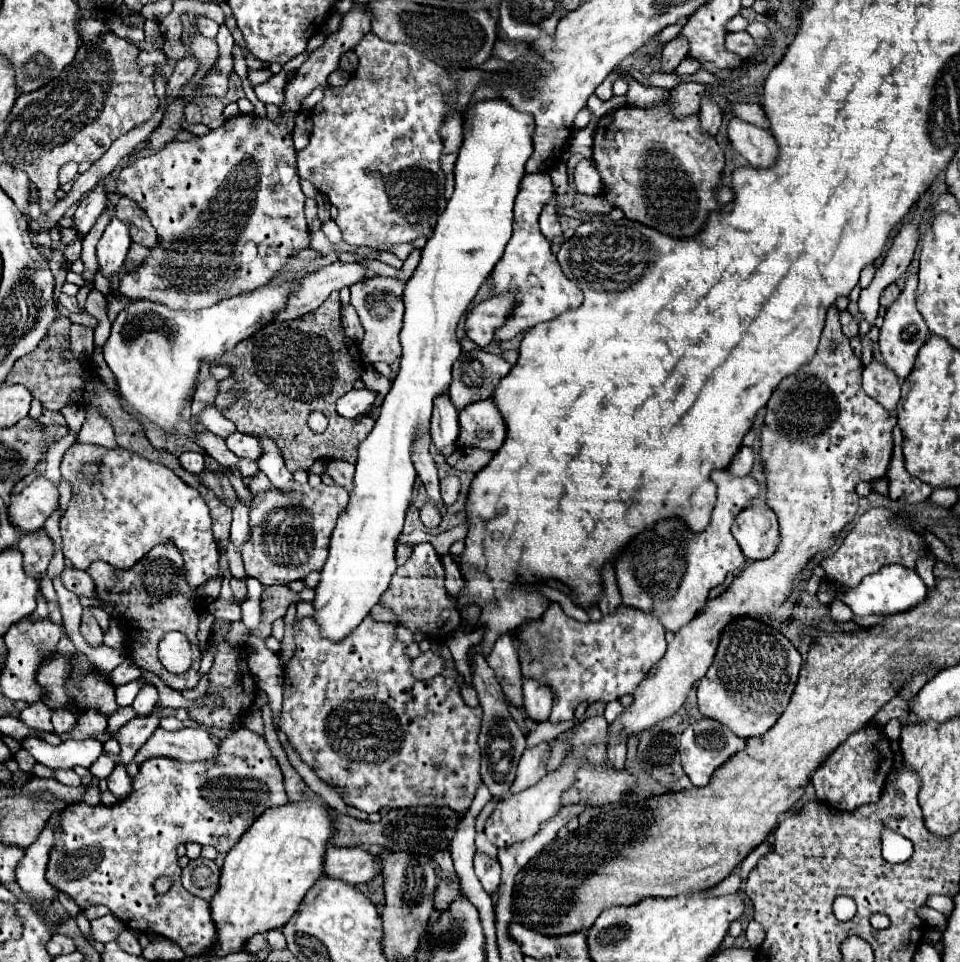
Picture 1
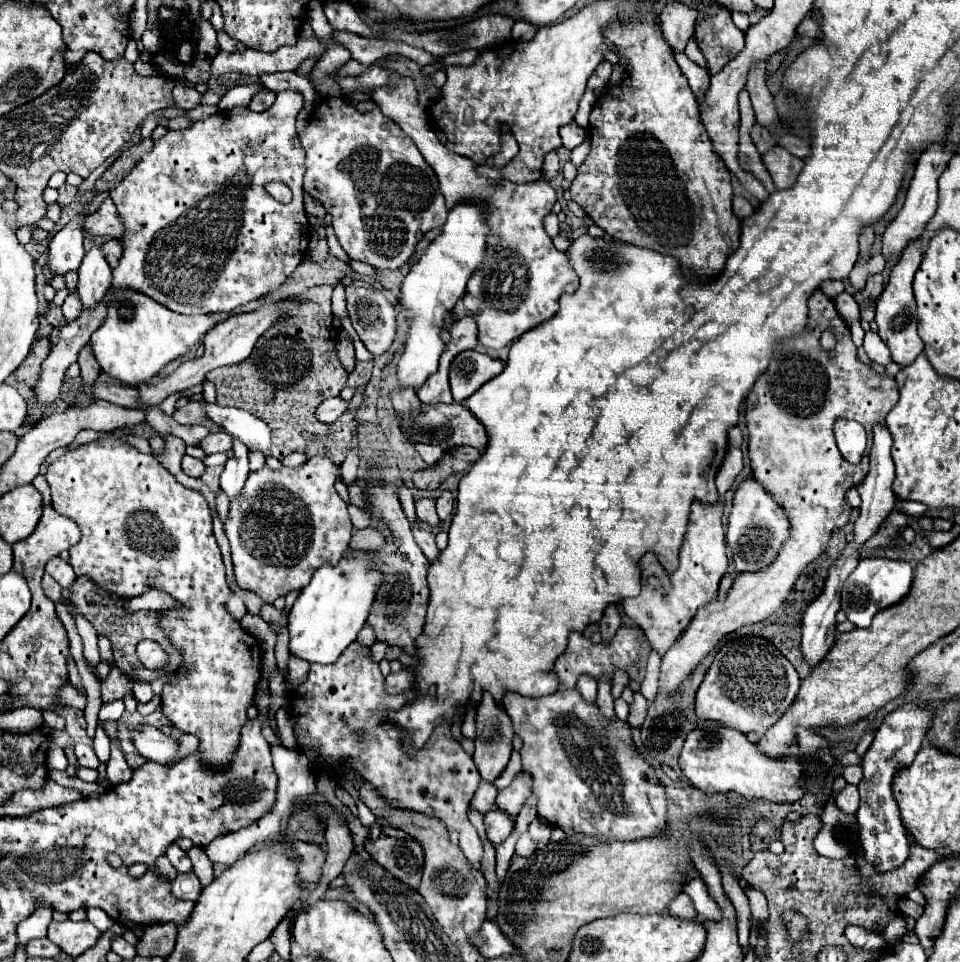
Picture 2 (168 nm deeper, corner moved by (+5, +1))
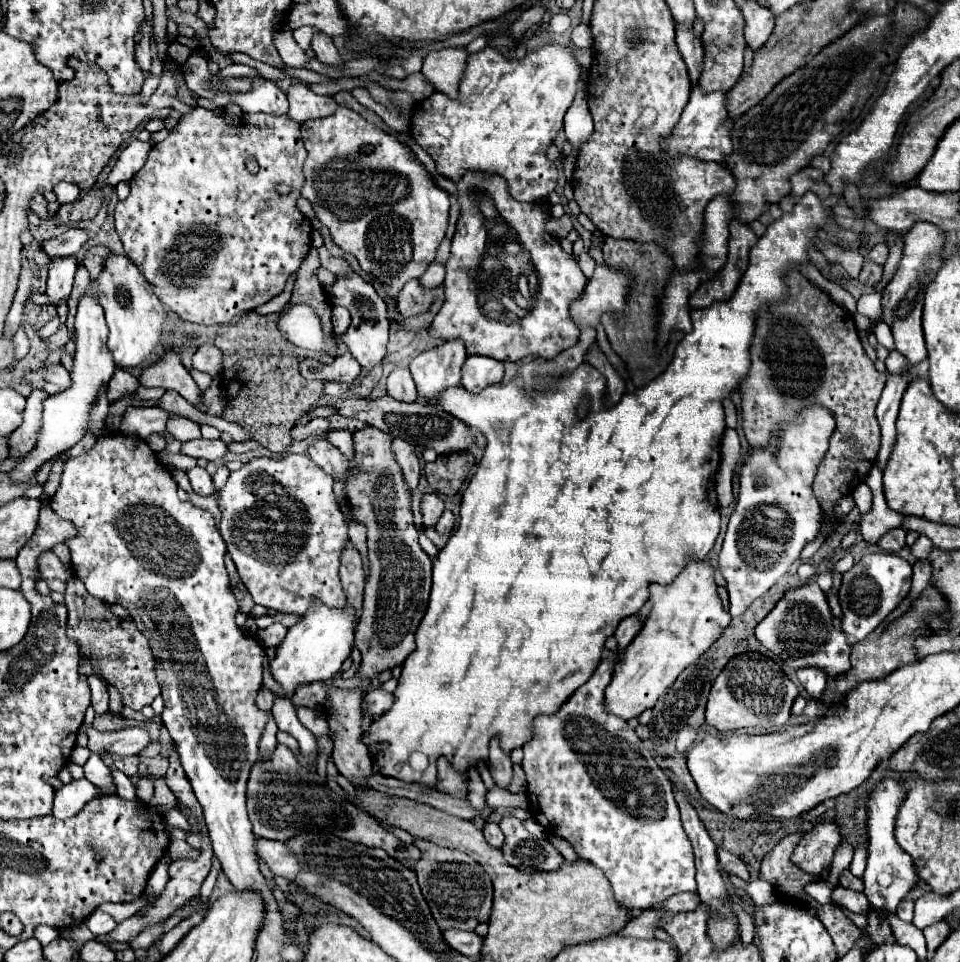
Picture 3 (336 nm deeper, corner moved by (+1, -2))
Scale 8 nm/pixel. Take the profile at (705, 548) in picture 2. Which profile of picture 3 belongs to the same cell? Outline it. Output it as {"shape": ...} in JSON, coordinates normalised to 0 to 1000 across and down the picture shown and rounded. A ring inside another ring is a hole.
{"shape":[[[719,582],[700,607],[679,607],[677,624],[679,634],[673,649],[642,686],[640,705],[629,719],[631,738],[652,751],[667,744],[671,738],[681,736],[683,728],[702,711],[706,701],[727,686],[760,649],[760,638],[752,632],[746,615],[744,590],[735,584]]]}

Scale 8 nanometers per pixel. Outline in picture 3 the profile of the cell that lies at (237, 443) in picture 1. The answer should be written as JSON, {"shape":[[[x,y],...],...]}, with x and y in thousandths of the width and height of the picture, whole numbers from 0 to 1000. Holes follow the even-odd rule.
{"shape":[[[206,455],[206,457],[190,459],[188,470],[194,474],[200,474],[200,476],[215,476],[221,480],[221,478],[229,478],[235,472],[235,462],[231,457]]]}

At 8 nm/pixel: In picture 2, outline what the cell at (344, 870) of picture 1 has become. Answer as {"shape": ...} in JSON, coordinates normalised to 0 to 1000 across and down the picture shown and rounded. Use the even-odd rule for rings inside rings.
{"shape":[[[308,874],[306,876],[313,889],[313,914],[319,918],[333,918],[335,901],[340,897],[340,885],[333,878]]]}

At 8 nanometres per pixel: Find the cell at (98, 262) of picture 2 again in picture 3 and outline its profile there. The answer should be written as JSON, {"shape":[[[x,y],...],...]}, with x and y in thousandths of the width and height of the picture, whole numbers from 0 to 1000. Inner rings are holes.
{"shape":[[[92,304],[83,316],[81,316],[81,326],[79,326],[79,366],[77,366],[77,380],[71,385],[73,387],[73,403],[60,410],[52,410],[52,414],[46,416],[44,420],[44,443],[40,447],[40,457],[38,464],[10,489],[13,503],[23,503],[29,501],[35,493],[42,491],[42,486],[56,478],[58,474],[67,472],[73,468],[79,459],[85,457],[90,451],[90,439],[94,432],[96,422],[102,418],[106,401],[115,397],[119,391],[121,378],[119,372],[110,360],[113,353],[113,339],[108,335],[106,320],[102,314],[98,314],[96,304]]]}

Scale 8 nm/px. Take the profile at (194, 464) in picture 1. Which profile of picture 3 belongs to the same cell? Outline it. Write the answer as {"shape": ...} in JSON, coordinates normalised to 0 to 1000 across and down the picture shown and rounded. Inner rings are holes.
{"shape":[[[202,484],[200,489],[196,489],[196,497],[198,497],[200,509],[202,509],[204,514],[208,514],[208,516],[223,516],[223,514],[225,514],[221,495],[219,495],[213,486]]]}

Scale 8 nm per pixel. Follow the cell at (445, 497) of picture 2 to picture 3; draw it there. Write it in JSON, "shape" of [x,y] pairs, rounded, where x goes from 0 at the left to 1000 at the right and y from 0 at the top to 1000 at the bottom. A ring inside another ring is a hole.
{"shape":[[[465,530],[465,532],[460,534],[460,538],[456,541],[456,545],[452,547],[452,551],[454,551],[456,555],[469,555],[469,553],[473,551],[473,534],[471,534],[469,530]]]}

